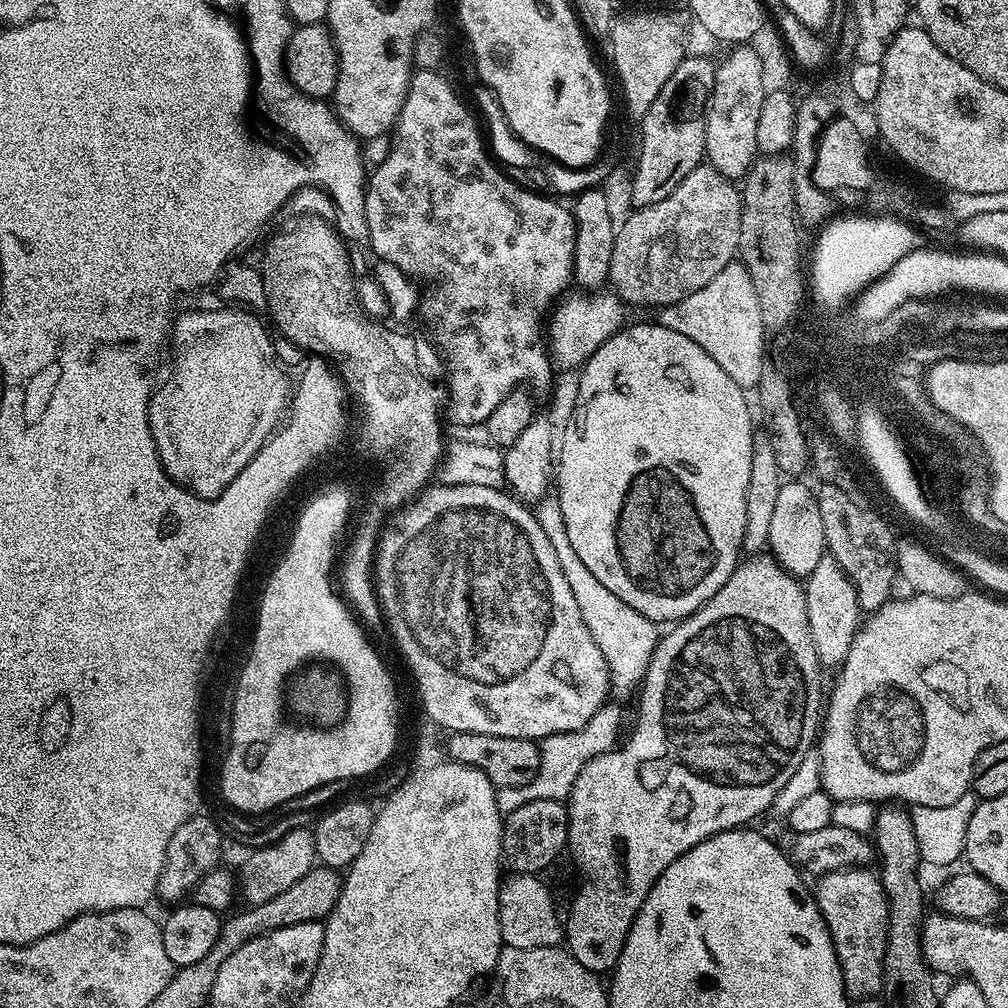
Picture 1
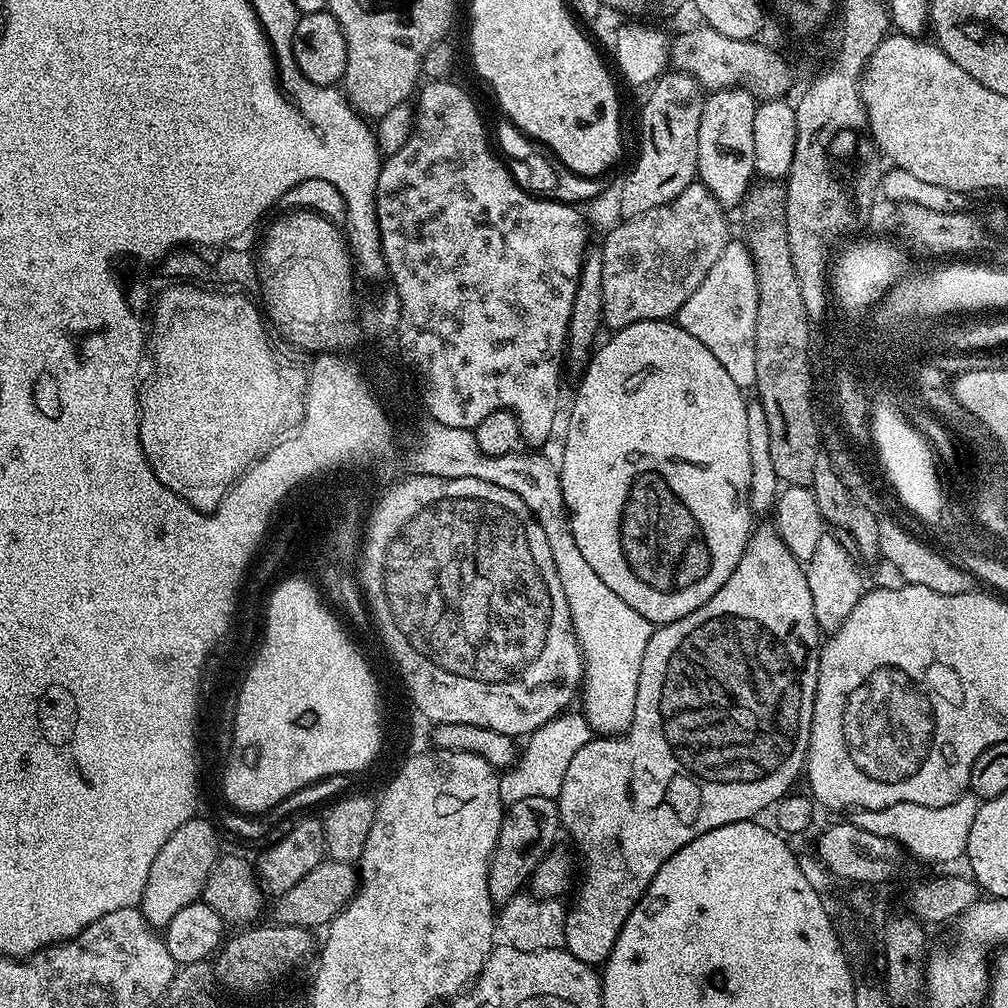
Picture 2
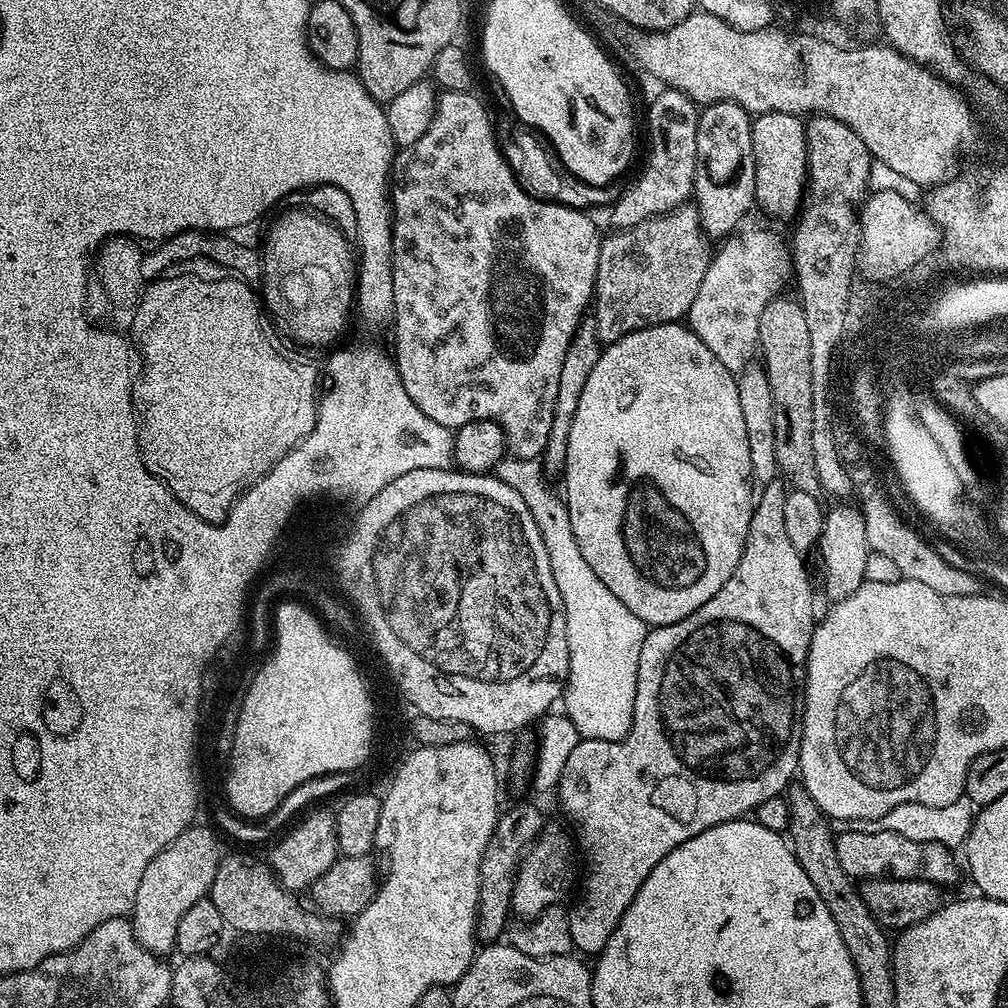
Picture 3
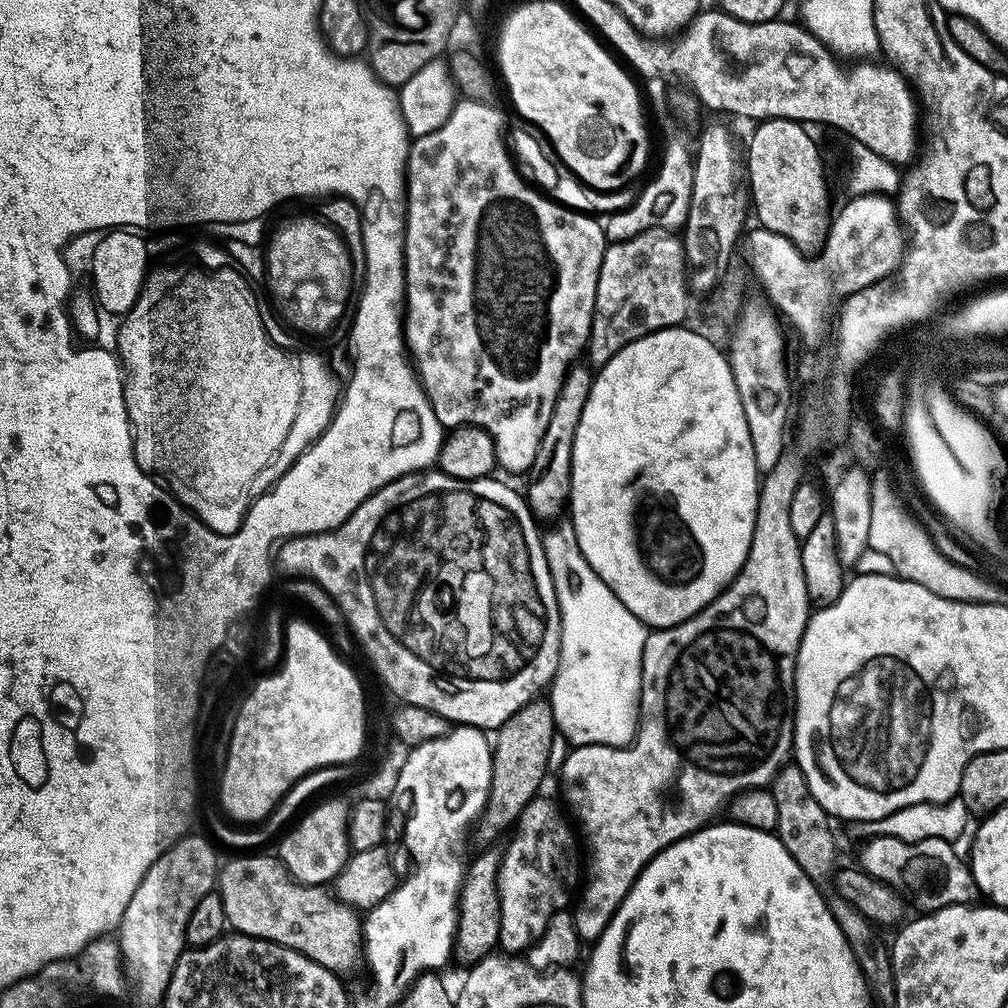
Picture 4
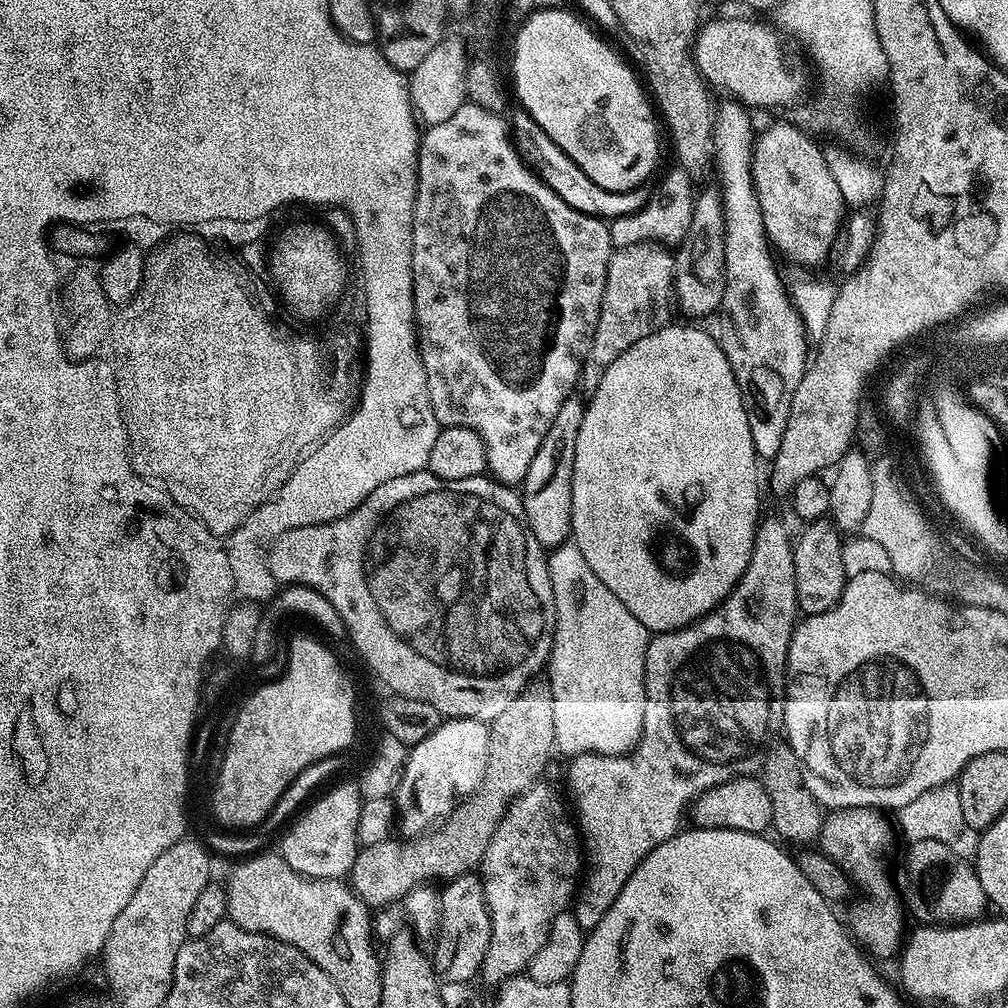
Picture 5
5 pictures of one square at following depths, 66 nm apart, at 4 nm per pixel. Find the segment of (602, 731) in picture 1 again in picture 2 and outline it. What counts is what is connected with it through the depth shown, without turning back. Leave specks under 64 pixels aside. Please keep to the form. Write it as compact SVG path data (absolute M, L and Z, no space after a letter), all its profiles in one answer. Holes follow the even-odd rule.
M563 712L529 733L525 741L526 750L521 751L517 764L499 775L499 798L502 804L507 806L525 798L559 797L562 778L565 777L571 759L594 738L594 731L583 713L570 713Z

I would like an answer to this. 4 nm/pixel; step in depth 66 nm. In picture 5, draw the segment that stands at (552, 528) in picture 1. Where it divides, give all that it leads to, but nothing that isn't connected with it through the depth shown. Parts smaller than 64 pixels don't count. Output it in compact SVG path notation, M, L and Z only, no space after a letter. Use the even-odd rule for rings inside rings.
M565 542L559 544L547 553L546 559L550 582L554 590L554 606L556 607L556 629L554 630L552 654L546 665L546 679L554 690L556 748L559 751L564 751L565 757L568 758L580 756L583 752L594 752L599 756L623 756L624 753L630 752L636 747L636 743L640 741L640 735L642 734L642 718L646 714L644 663L646 662L646 650L650 639L649 630L646 626L642 626L642 622L638 622L638 618L634 618L634 614L630 614L630 610L626 610L626 606L622 606L622 602L618 602L618 598L614 598L614 594L610 594L610 590L606 590L602 578L598 578L598 574L594 574L594 570L590 570L586 558L582 558L582 550L578 550L576 543Z

